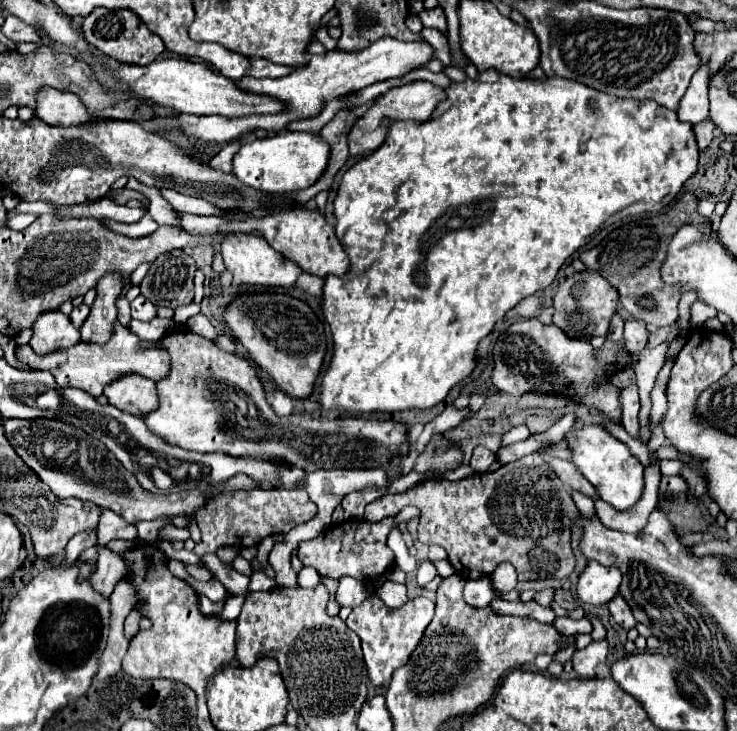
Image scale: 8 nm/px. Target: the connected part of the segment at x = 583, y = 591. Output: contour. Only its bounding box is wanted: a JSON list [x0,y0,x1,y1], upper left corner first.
[578,561,620,605]

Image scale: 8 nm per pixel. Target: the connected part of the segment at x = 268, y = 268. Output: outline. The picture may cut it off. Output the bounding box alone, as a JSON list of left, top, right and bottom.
[222,233,302,287]

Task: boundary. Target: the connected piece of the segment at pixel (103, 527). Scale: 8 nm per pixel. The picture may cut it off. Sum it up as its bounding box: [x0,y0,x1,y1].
[98,511,136,547]

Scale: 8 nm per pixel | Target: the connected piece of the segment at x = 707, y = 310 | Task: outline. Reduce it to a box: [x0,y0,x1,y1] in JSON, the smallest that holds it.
[690,300,718,326]

